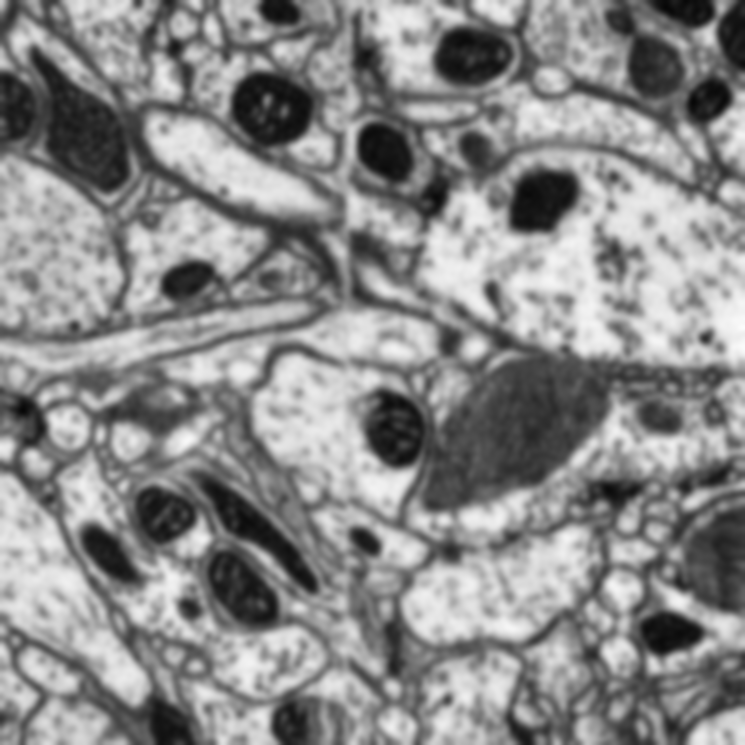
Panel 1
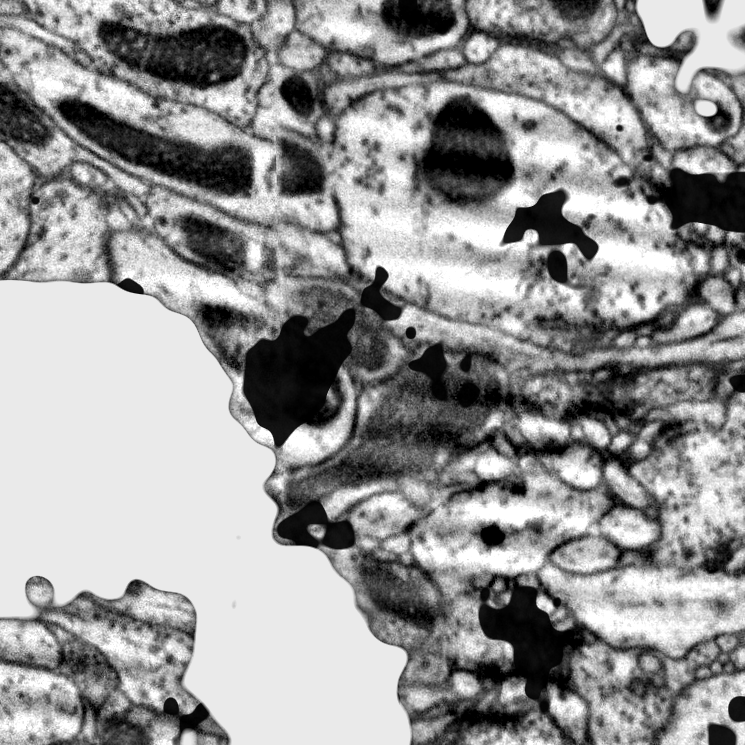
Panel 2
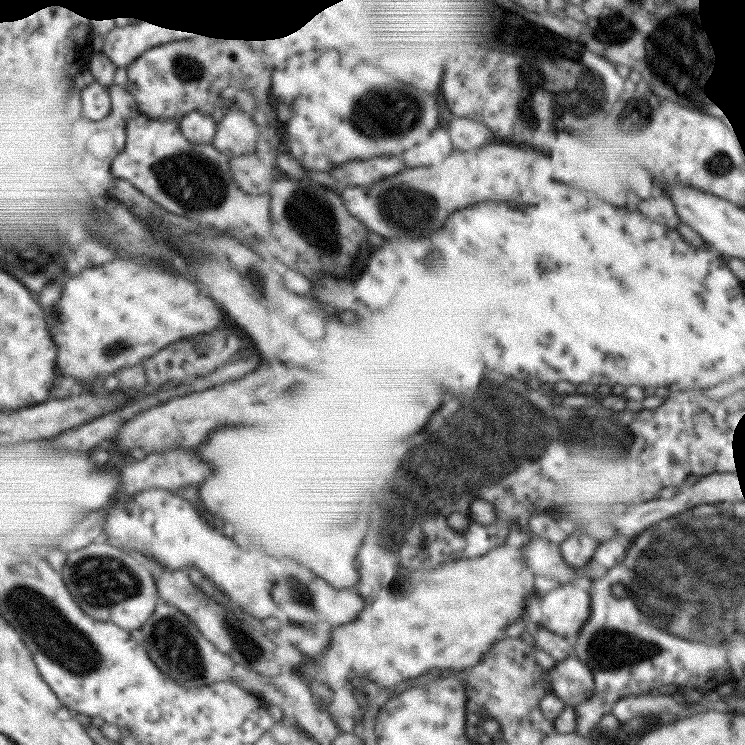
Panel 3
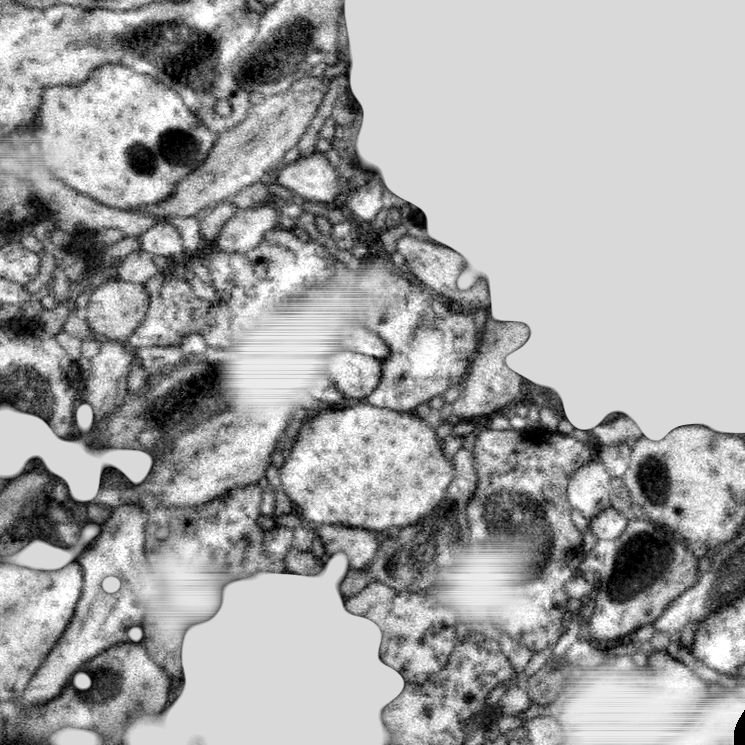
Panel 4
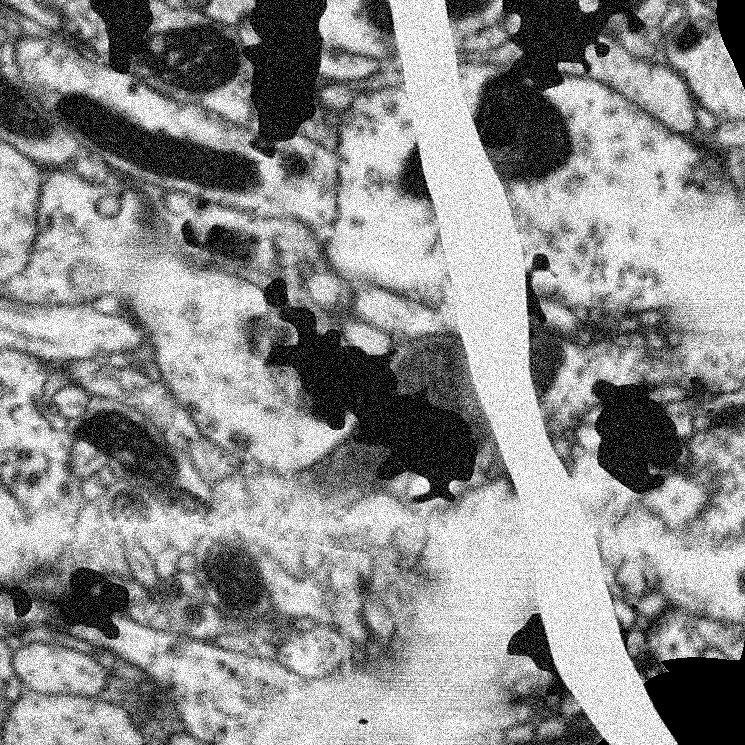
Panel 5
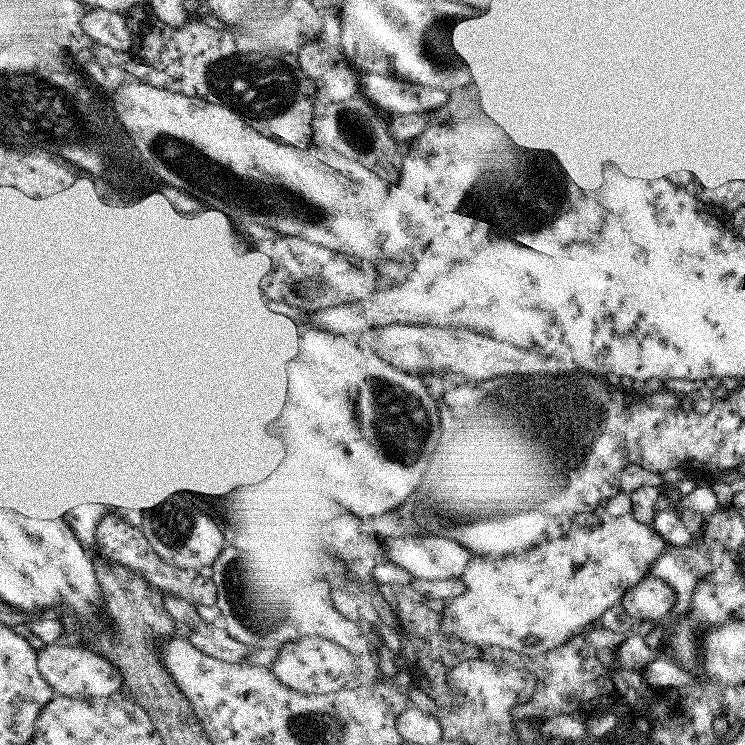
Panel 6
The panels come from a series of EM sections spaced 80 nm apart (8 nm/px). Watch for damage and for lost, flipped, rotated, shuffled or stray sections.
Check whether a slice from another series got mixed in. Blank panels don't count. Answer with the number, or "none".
4

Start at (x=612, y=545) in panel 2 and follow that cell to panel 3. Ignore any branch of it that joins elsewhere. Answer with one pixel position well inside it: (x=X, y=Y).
(x=566, y=610)

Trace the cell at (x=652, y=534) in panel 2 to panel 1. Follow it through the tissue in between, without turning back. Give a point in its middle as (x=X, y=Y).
(x=636, y=552)

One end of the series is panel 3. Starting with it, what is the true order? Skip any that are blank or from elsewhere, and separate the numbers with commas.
3, 1, 6, 5, 2

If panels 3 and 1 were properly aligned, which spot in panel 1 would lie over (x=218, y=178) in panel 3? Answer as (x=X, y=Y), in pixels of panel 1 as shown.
(x=300, y=115)

